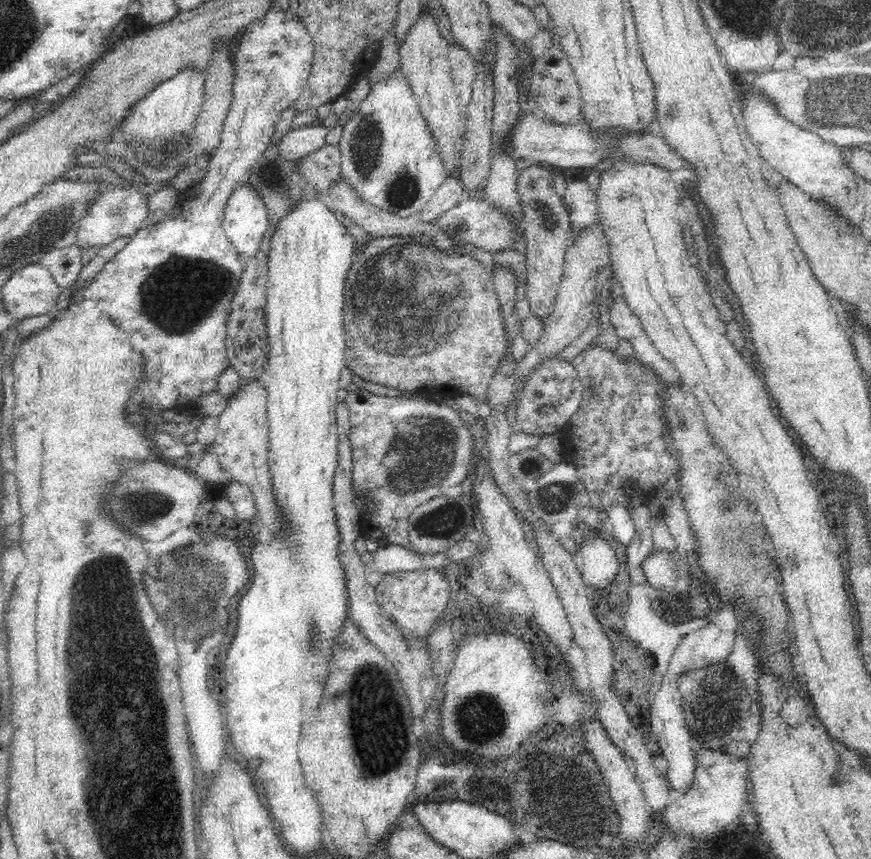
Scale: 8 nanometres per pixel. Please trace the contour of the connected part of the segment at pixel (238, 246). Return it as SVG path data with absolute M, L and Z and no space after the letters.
M246 178L236 187L224 211L223 229L239 255L253 257L266 234L269 212Z

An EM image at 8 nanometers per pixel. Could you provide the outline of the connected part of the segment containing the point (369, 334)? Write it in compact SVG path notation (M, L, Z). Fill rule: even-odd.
M428 235L395 236L395 237L374 237L368 242L362 254L355 259L350 268L344 283L344 318L345 330L345 366L362 380L396 388L405 392L422 392L430 397L457 397L468 394L480 402L487 402L488 383L491 376L504 361L507 355L507 334L503 325L501 304L497 299L497 292L492 286L491 274L484 268L482 261L479 261L471 254L448 255L444 251L432 245L432 237Z

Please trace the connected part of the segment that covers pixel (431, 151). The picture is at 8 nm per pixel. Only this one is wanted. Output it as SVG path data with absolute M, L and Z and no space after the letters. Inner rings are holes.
M402 71L393 77L377 82L368 93L366 99L350 106L351 117L344 126L339 146L341 151L342 177L352 185L352 189L372 207L386 210L402 217L420 216L424 206L432 199L438 187L444 182L446 171L444 161L440 157L438 141L430 133L428 124L420 112L410 82Z

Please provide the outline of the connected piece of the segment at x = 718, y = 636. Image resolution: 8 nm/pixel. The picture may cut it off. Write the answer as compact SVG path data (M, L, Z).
M714 622L688 634L672 655L666 676L679 680L686 672L720 661L730 654L737 633L734 630L720 630Z

